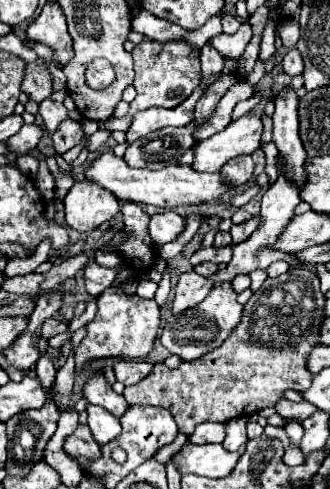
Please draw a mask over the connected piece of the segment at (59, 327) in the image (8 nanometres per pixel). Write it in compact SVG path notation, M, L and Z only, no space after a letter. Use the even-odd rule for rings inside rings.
M49 318L45 324L43 324L43 338L51 338L51 336L55 336L55 334L61 334L61 332L65 332L67 330L67 324L65 322L59 322L59 320L55 320L55 318Z

